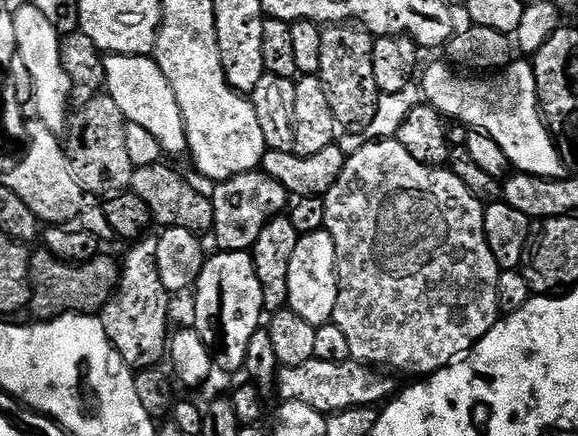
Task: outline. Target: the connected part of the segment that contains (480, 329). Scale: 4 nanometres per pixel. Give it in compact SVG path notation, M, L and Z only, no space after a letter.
M397 138L380 139L364 144L355 155L347 158L336 185L332 185L332 189L324 198L326 200L324 230L336 245L338 262L338 296L332 321L347 338L350 358L353 362L365 363L375 369L391 367L402 375L414 375L410 377L429 377L469 355L475 345L498 324L500 312L496 285L500 269L496 265L496 257L492 257L492 249L488 249L488 241L484 233L484 205L472 194L468 185L464 185L464 181L460 181L460 177L454 175L453 171L442 167L430 167L426 163L416 161L416 157L412 157L412 153L408 153L408 149L404 149L404 145L400 145Z

